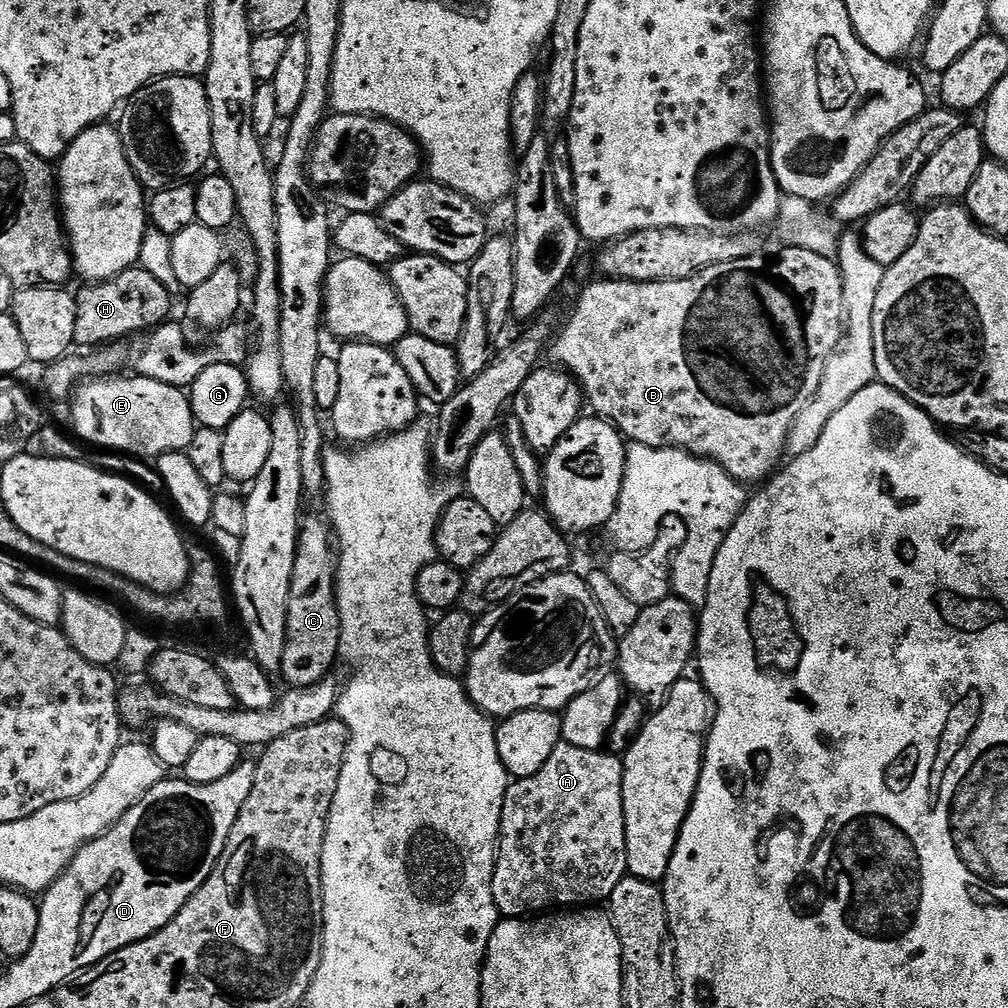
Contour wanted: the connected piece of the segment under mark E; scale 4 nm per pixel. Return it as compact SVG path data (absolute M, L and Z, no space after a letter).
M124 375L88 378L75 389L70 400L71 431L85 445L97 444L132 456L155 458L167 452L187 450L198 427L189 393L183 388L166 386L166 382L154 382L154 378Z

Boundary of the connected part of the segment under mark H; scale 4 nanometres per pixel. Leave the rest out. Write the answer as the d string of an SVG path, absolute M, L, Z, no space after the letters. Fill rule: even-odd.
M139 266L128 268L122 274L109 280L88 282L83 286L85 288L81 292L75 293L76 317L74 318L74 338L79 347L84 347L81 349L92 350L97 346L120 342L125 339L123 336L132 336L135 332L141 331L140 333L147 334L171 317L168 315L172 312L173 293L168 292L166 286L162 286L162 282L158 282L158 278L154 278L154 274L150 274Z

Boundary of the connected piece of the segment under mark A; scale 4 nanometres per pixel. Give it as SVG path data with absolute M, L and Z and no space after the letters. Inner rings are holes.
M562 740L538 773L509 783L491 884L495 906L503 917L521 919L559 908L598 904L614 894L614 886L628 875L623 773L619 755L608 750L582 750Z

